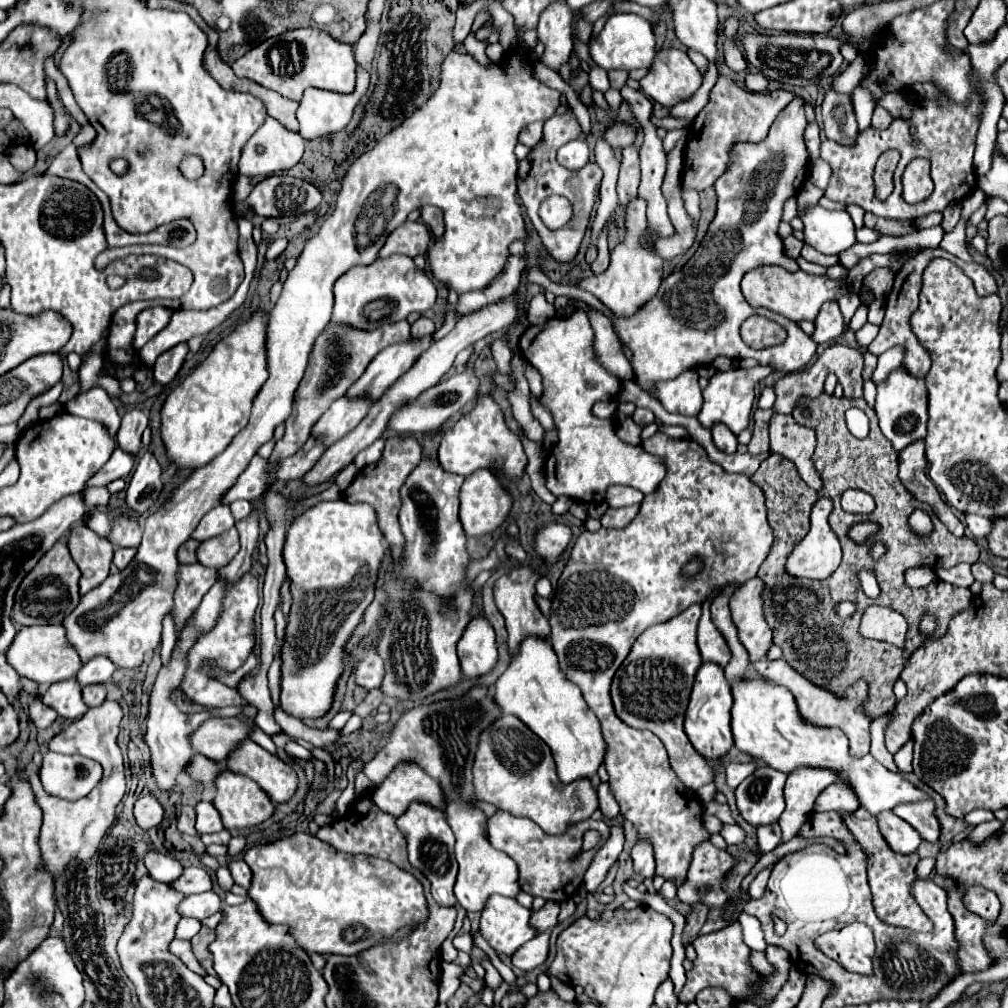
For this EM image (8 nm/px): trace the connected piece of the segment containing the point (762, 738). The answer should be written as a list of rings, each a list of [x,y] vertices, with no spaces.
[[[744,677],[732,681],[732,695],[732,733],[738,751],[758,757],[760,761],[782,773],[792,773],[798,767],[830,769],[838,775],[838,781],[852,787],[860,801],[860,807],[864,807],[872,815],[890,811],[902,801],[918,801],[928,797],[910,781],[880,765],[870,753],[864,757],[852,757],[848,739],[838,727],[818,727],[814,723],[808,723],[802,717],[794,695],[786,687],[766,681],[764,677]]]

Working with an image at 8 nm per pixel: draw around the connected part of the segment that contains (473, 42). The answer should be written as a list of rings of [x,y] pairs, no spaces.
[[[470,33],[464,41],[467,52],[483,66],[489,66],[491,61],[487,57],[485,50],[487,44],[476,39],[474,33]]]

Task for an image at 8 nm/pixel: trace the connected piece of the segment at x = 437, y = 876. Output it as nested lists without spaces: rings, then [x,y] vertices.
[[[414,803],[414,805],[410,805],[410,809],[402,817],[396,819],[396,823],[408,841],[410,863],[416,869],[420,869],[432,885],[432,897],[442,907],[454,907],[456,897],[452,893],[452,887],[456,883],[458,863],[454,857],[454,833],[442,815],[444,813],[438,809],[432,809],[432,807],[422,805],[422,803]]]

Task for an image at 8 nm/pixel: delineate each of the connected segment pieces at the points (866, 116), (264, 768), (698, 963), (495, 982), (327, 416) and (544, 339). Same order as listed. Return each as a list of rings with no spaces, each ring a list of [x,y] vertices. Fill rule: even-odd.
[[[858,85],[852,93],[852,103],[854,103],[854,109],[856,109],[856,119],[858,119],[858,129],[864,131],[866,127],[870,127],[870,121],[872,121],[872,111],[877,106],[876,97],[874,93],[864,87],[864,85]]]
[[[252,739],[242,741],[226,759],[226,769],[256,781],[274,803],[284,803],[296,789],[296,773],[276,755],[268,753]]]
[[[738,919],[720,931],[700,935],[692,945],[698,955],[694,959],[694,967],[686,973],[688,979],[678,997],[682,1003],[692,1003],[696,999],[696,995],[706,987],[722,987],[736,1001],[748,1001],[752,997],[754,981],[758,981],[760,973],[756,973],[750,965],[750,947],[742,939],[742,927],[740,927]]]
[[[484,961],[482,965],[484,965],[484,969],[486,969],[486,977],[484,977],[486,987],[490,987],[492,991],[496,991],[496,989],[504,983],[504,979],[500,977],[500,973],[494,969],[494,965],[492,965],[490,961]]]
[[[340,397],[330,405],[330,409],[314,425],[312,435],[324,441],[330,447],[334,441],[352,431],[368,413],[370,401],[350,401],[350,397]]]
[[[578,309],[566,319],[554,317],[544,325],[528,327],[520,337],[520,351],[524,359],[540,371],[544,391],[538,401],[552,413],[554,425],[560,431],[560,441],[544,463],[546,489],[556,497],[564,495],[574,501],[586,501],[596,493],[600,493],[600,501],[604,501],[604,493],[610,485],[630,485],[642,493],[652,493],[666,475],[662,457],[644,451],[644,447],[626,445],[618,439],[612,419],[592,415],[596,401],[616,397],[620,381],[594,361],[588,313]]]

